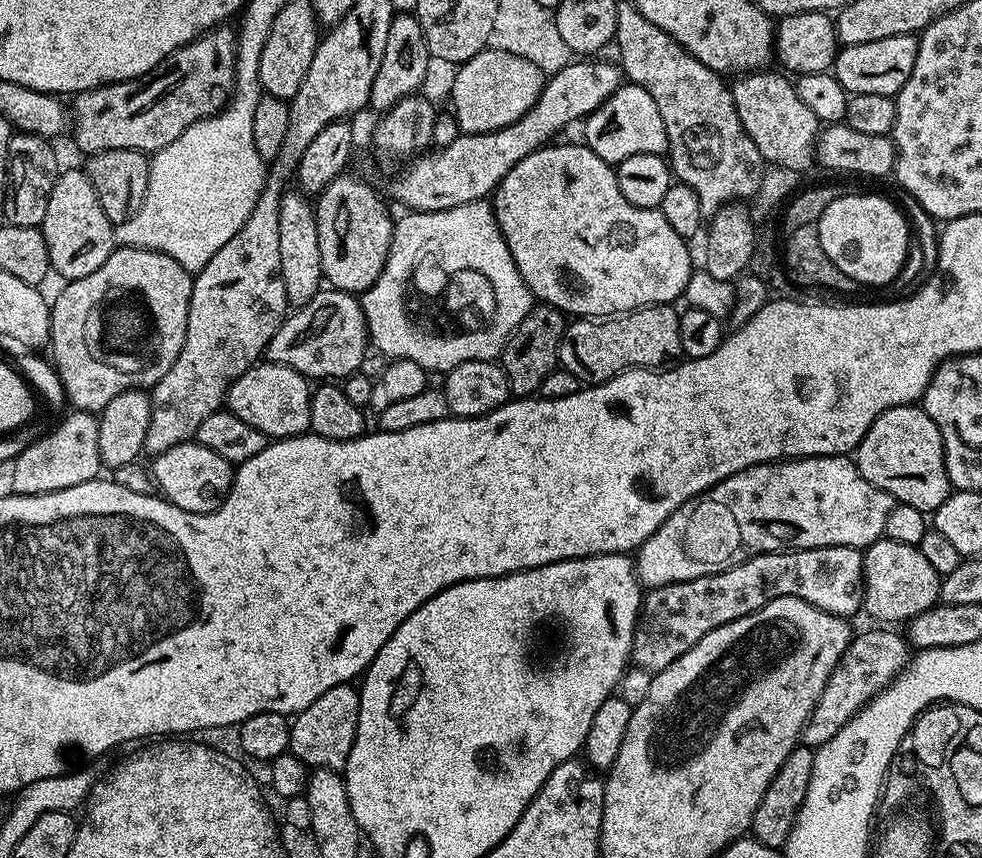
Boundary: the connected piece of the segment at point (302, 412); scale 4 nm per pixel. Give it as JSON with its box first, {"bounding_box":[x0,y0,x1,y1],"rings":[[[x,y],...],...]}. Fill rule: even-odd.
{"bounding_box":[226,362,312,440],"rings":[[[260,362],[232,381],[228,387],[226,408],[242,418],[242,422],[254,426],[254,430],[262,430],[264,436],[285,440],[291,436],[303,436],[309,431],[312,394],[308,377],[298,374],[298,370],[285,364]]]}

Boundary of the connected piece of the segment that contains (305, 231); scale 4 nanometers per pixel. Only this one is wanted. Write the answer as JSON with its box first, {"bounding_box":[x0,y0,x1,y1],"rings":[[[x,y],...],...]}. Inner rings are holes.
{"bounding_box":[278,191,324,306],"rings":[[[285,191],[278,210],[278,258],[289,305],[299,306],[310,302],[310,298],[321,291],[324,271],[322,254],[318,254],[318,226],[313,201],[303,191],[292,191]]]}

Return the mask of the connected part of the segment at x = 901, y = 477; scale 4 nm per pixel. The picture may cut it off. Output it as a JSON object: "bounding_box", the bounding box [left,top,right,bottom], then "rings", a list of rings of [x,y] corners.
{"bounding_box":[854,404,954,514],"rings":[[[916,404],[894,406],[878,414],[854,450],[854,459],[866,482],[890,494],[896,503],[914,506],[925,514],[936,512],[954,490],[946,474],[942,434],[934,426],[934,418]]]}

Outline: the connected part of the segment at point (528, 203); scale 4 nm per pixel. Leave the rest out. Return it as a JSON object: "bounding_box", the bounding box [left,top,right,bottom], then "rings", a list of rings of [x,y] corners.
{"bounding_box":[490,142,694,318],"rings":[[[560,142],[549,143],[522,158],[522,162],[518,162],[518,166],[514,166],[514,170],[510,170],[506,178],[502,178],[490,200],[492,208],[496,211],[496,221],[500,223],[500,232],[504,235],[506,246],[514,258],[514,266],[518,266],[518,274],[522,274],[533,297],[541,305],[557,308],[559,312],[572,318],[611,318],[625,312],[635,312],[638,308],[648,308],[651,304],[672,304],[676,300],[679,301],[686,290],[686,282],[690,282],[694,271],[692,252],[688,249],[689,241],[671,228],[670,222],[666,222],[659,208],[639,208],[626,202],[622,190],[618,190],[615,167],[598,158],[598,154],[594,154],[594,150],[589,148],[587,143],[556,143]]]}

